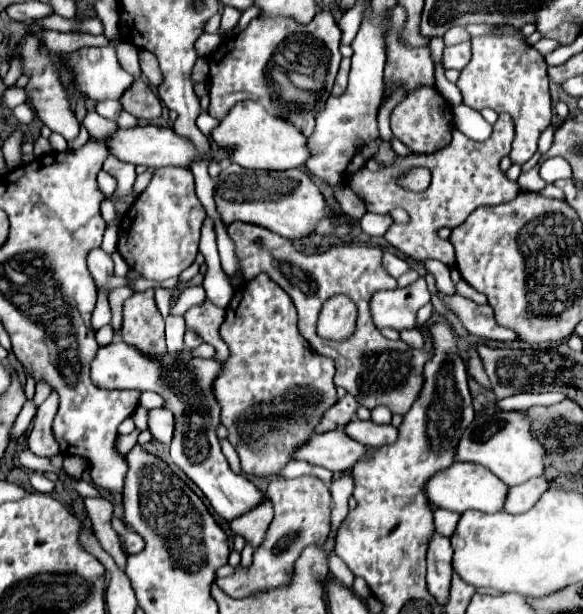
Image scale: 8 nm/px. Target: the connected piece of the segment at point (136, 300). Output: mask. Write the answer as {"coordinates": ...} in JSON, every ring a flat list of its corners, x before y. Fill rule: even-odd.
{"coordinates":[[153,290,135,292,123,308,123,342,137,346,141,352,157,356,165,354,163,316,157,312]]}

